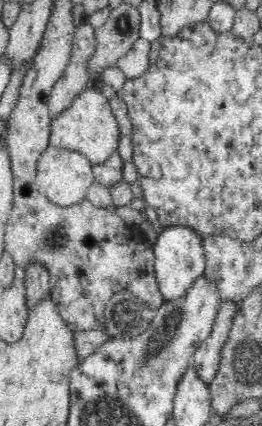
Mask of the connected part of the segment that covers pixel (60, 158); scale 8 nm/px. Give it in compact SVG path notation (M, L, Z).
M49 145L38 158L36 176L38 190L58 206L67 207L86 199L88 189L94 182L93 165L86 159L86 156L74 149Z

